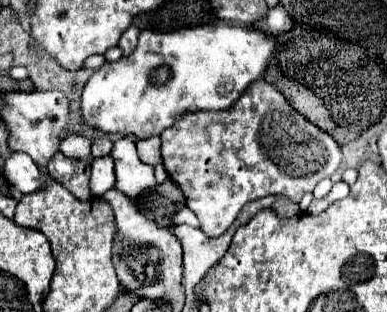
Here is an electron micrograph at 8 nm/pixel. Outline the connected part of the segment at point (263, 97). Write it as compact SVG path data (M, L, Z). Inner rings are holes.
M258 79L228 111L194 111L186 113L168 129L162 131L162 163L172 181L184 191L186 205L196 213L200 229L208 237L222 235L238 217L240 209L254 199L266 195L286 195L300 201L306 191L312 191L318 181L330 177L340 167L340 145L320 127L312 125L304 115L294 111L286 97L274 85Z

